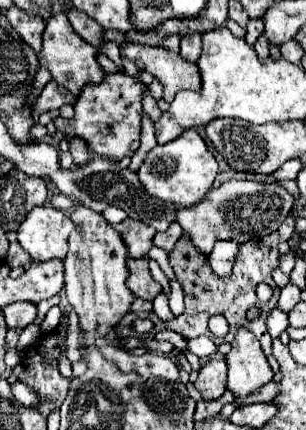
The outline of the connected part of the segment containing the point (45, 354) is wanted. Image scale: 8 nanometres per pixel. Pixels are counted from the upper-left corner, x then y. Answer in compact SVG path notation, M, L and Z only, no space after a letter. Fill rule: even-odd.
M56 332L42 334L40 340L30 344L24 352L26 370L18 374L18 380L28 384L40 394L38 410L50 414L56 406L60 406L70 388L70 378L64 378L58 372L58 354L60 340Z

